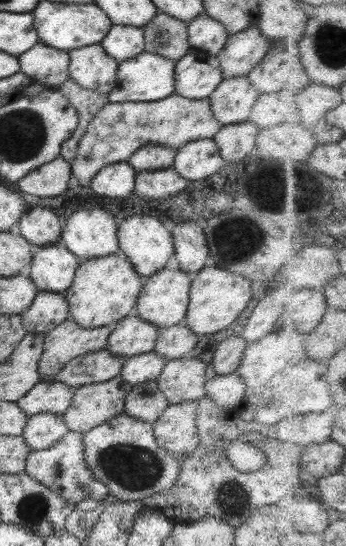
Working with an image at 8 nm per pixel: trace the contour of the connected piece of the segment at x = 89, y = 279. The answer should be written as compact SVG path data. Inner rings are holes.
M120 253L79 261L71 286L65 290L64 299L69 318L85 329L99 328L127 317L136 305L136 298L144 279L132 269L131 263Z

